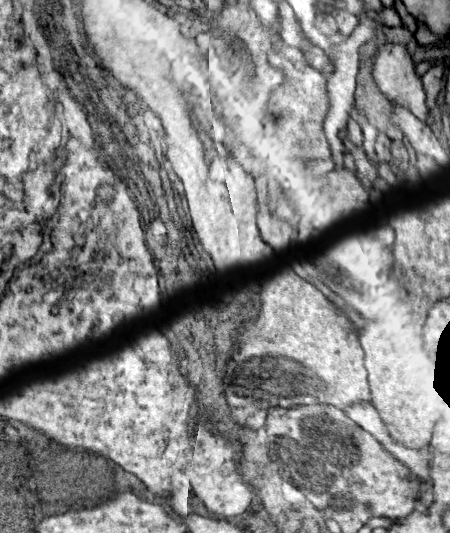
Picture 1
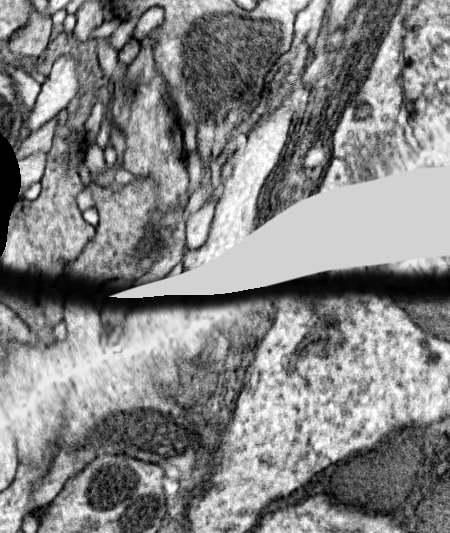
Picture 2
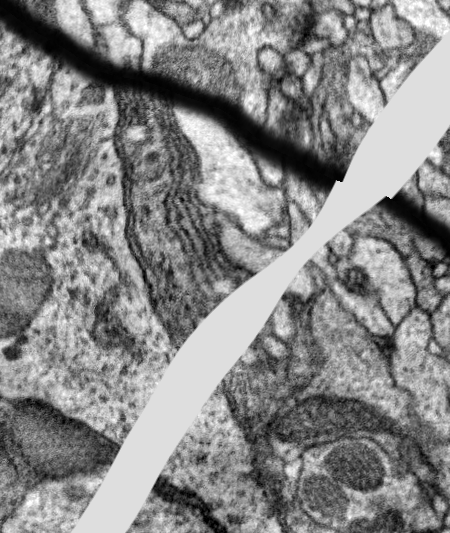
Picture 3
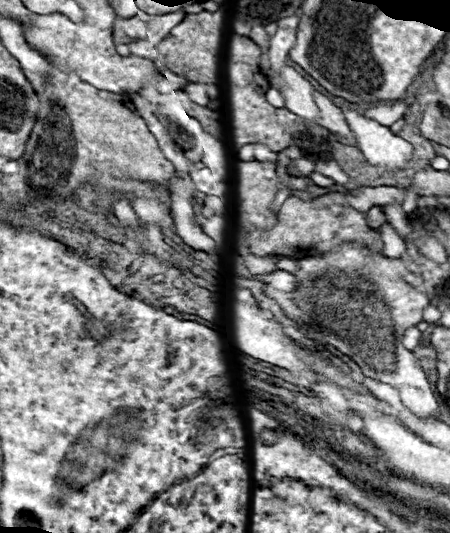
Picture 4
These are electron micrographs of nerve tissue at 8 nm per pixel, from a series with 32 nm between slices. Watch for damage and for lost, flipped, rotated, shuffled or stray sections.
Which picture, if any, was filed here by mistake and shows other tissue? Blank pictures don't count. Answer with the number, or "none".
none

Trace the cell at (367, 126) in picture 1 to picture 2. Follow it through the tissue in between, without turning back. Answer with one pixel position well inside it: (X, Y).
(93, 122)

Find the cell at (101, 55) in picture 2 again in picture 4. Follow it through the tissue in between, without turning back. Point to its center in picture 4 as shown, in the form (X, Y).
(380, 196)

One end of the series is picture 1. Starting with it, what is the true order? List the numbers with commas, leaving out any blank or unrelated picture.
1, 4, 2, 3

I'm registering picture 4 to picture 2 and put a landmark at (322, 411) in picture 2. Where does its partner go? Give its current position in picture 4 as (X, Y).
(20, 322)

